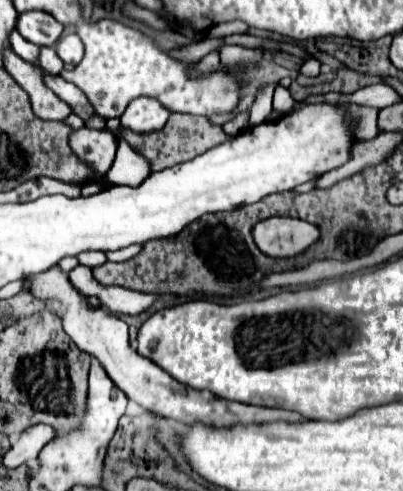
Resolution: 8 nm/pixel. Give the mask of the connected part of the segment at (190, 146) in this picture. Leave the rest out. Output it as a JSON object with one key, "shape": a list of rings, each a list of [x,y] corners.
{"shape":[[[171,113],[167,125],[161,131],[151,131],[151,133],[135,133],[131,129],[119,127],[119,135],[143,157],[147,157],[147,161],[151,163],[151,171],[161,171],[167,167],[173,167],[177,163],[189,161],[193,157],[197,157],[199,153],[205,153],[207,149],[221,145],[229,139],[233,139],[233,135],[227,135],[223,131],[221,125],[213,125],[207,117],[197,117],[197,115],[185,115],[185,113]]]}

